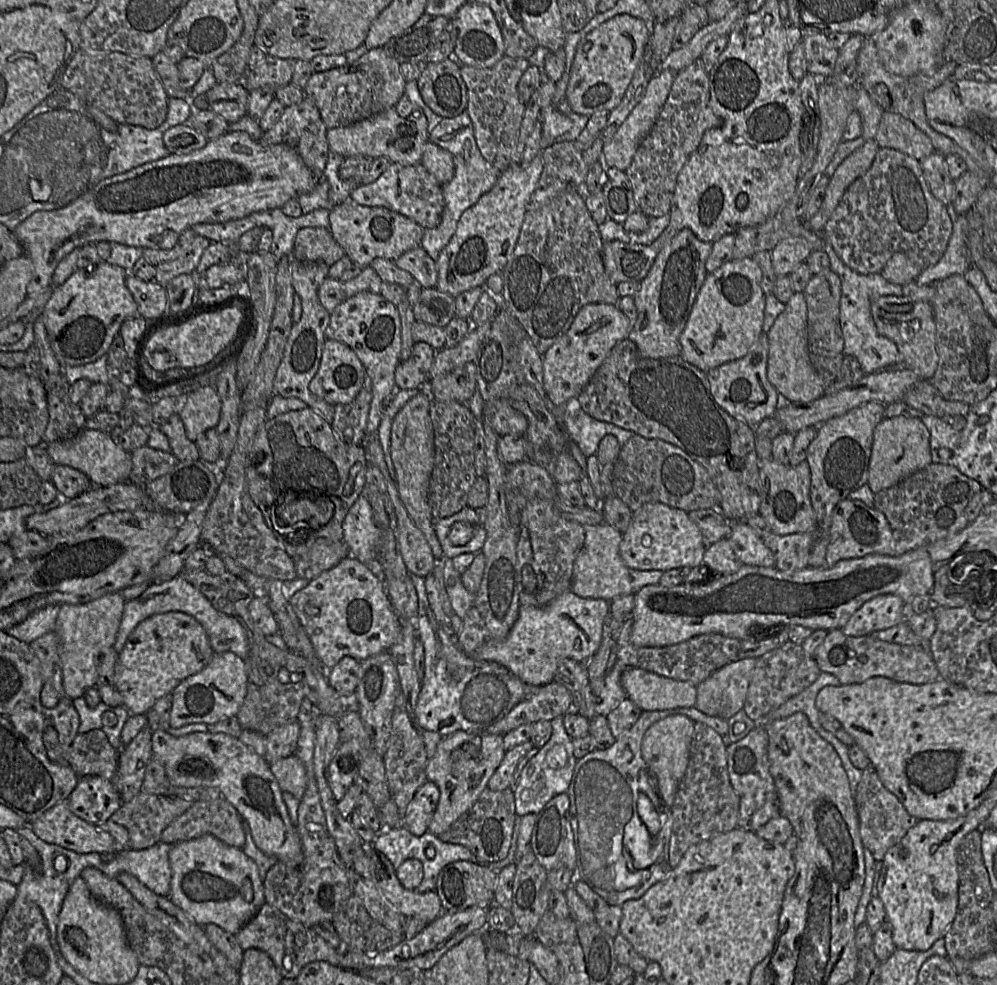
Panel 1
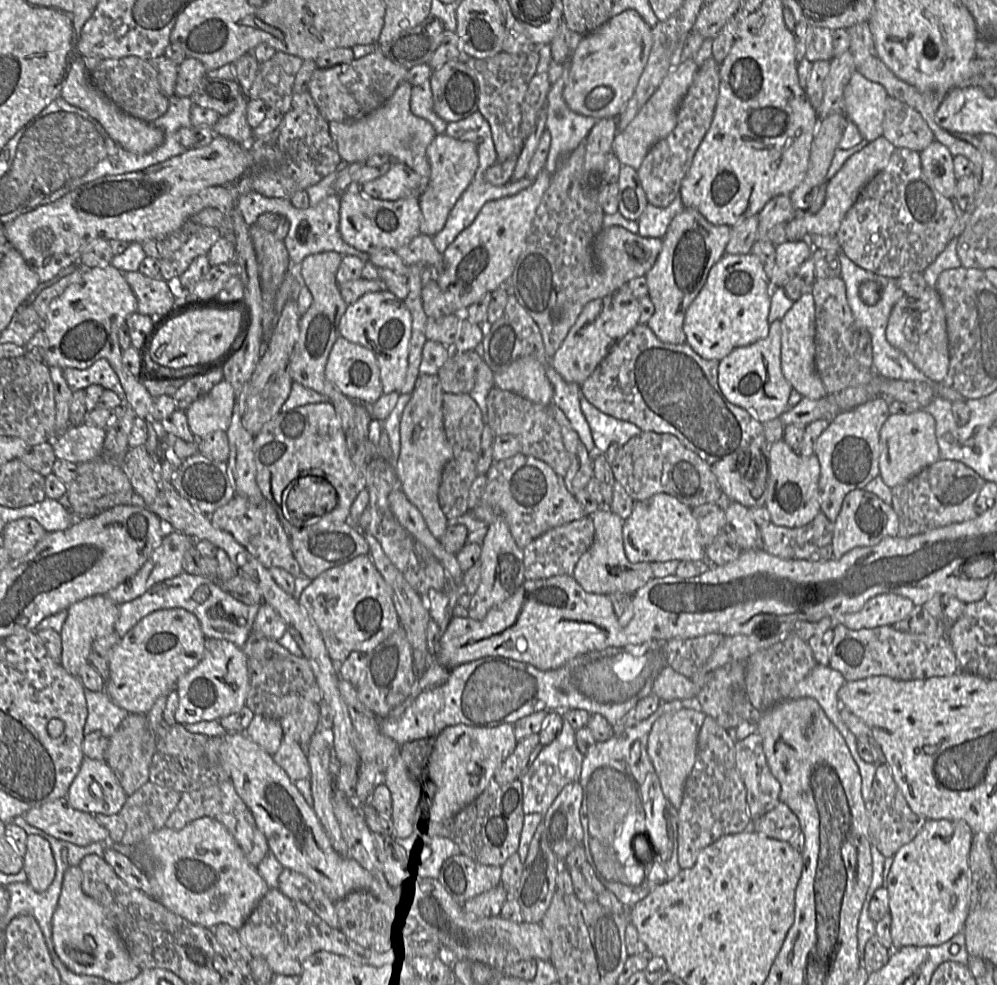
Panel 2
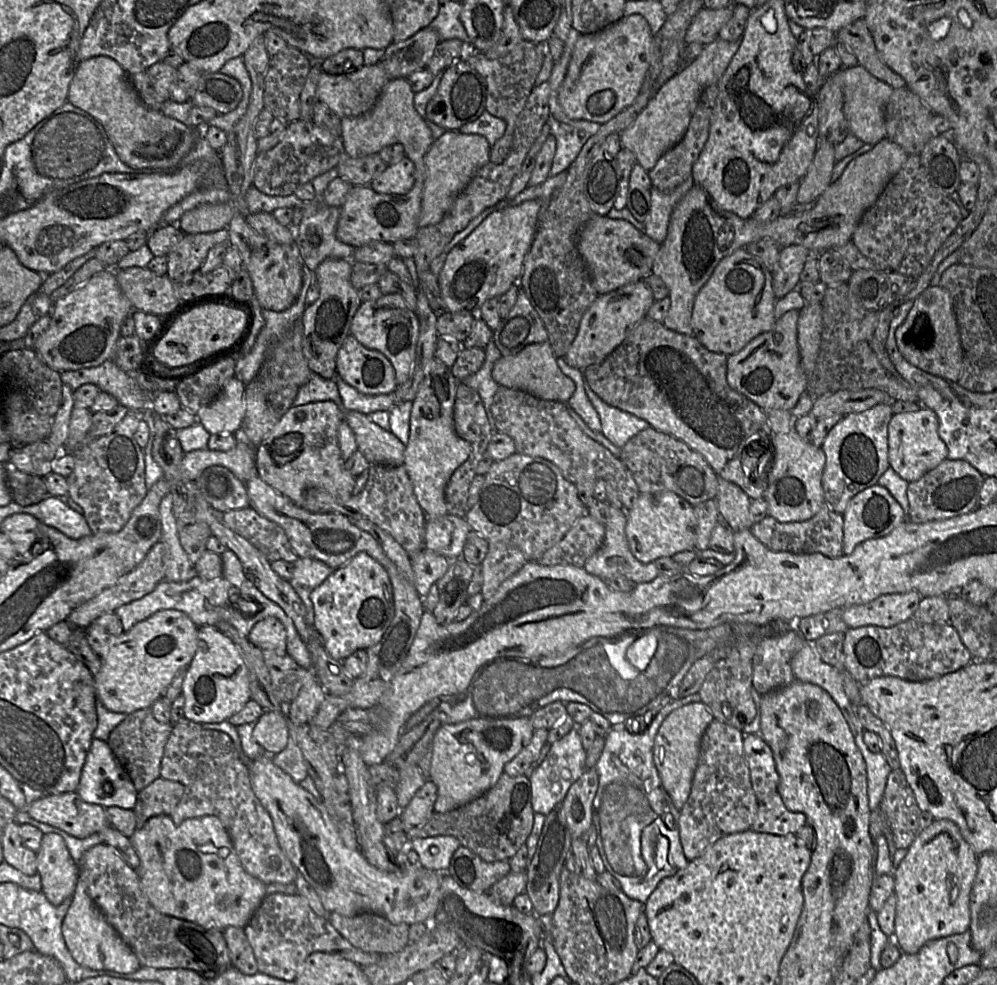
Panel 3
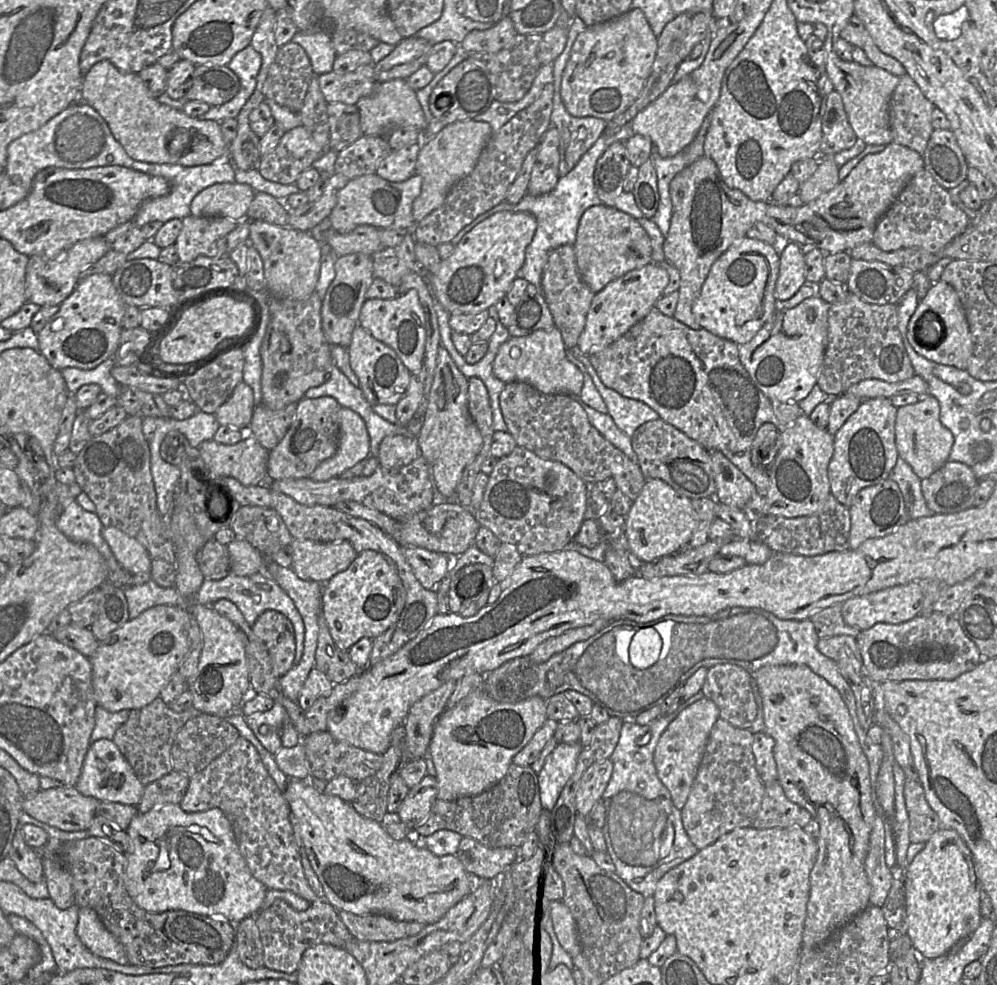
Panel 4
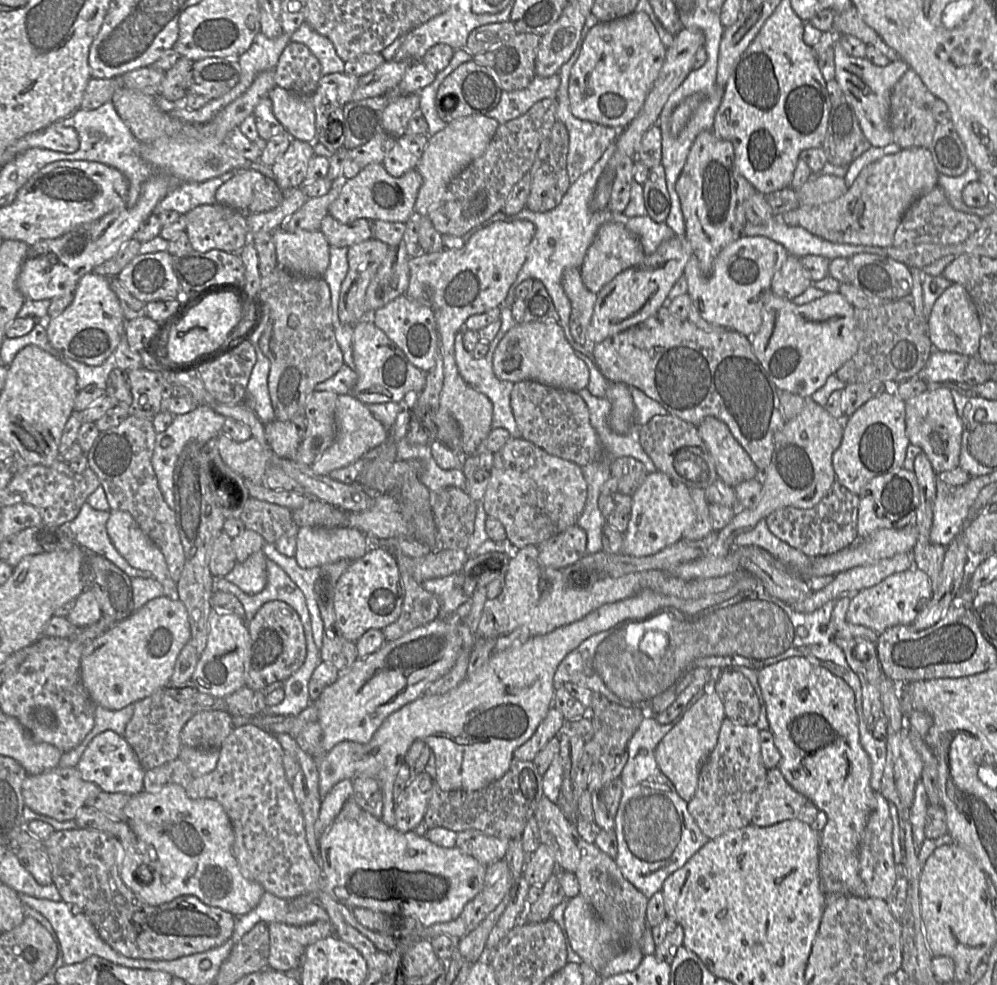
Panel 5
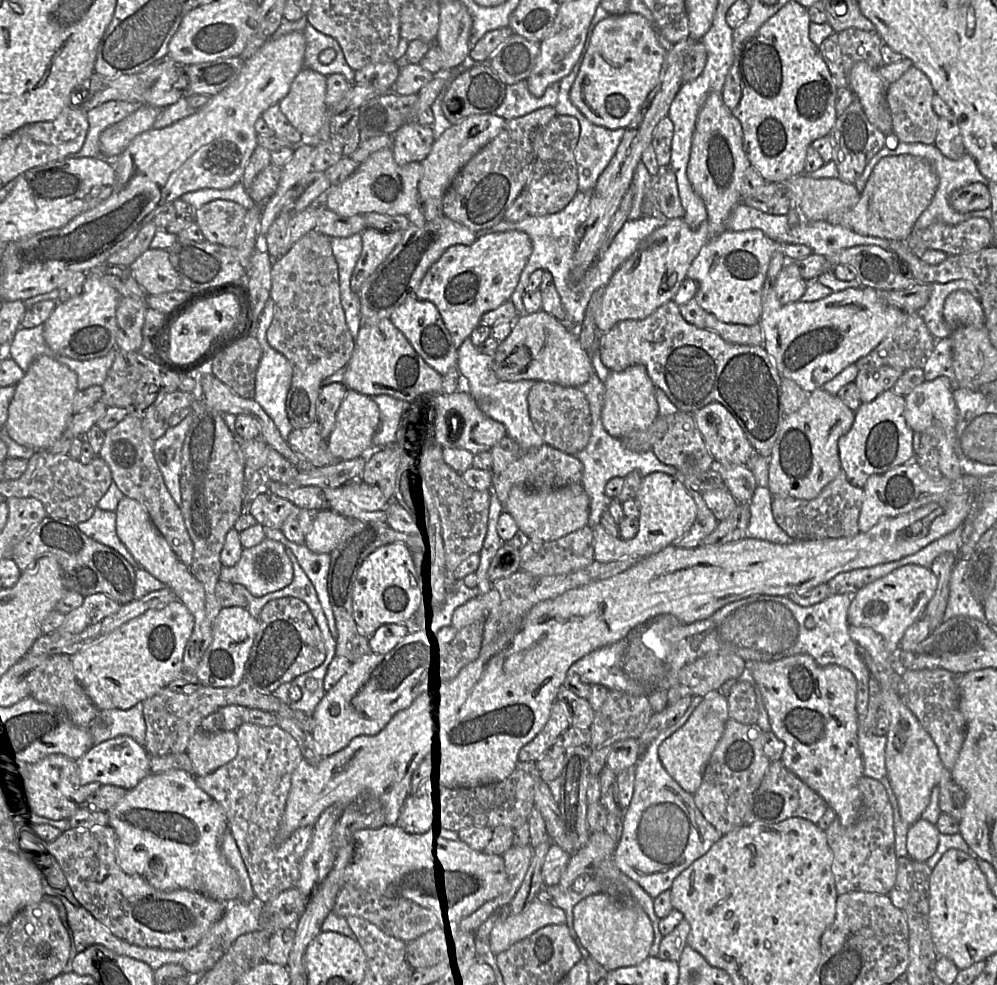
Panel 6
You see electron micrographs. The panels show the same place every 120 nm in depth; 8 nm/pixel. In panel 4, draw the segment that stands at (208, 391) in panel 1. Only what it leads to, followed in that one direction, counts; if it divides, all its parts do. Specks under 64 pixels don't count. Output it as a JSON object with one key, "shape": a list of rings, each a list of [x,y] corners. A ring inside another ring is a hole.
{"shape":[[[244,381],[239,383],[230,398],[214,413],[220,425],[246,431],[255,408],[252,388]]]}

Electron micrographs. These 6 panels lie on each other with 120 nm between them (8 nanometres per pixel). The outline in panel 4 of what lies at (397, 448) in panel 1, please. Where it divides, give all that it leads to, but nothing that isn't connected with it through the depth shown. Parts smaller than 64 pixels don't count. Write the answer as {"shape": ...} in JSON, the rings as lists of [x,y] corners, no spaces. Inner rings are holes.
{"shape":[[[442,345],[438,347],[434,379],[426,399],[424,422],[417,442],[421,456],[431,468],[436,490],[445,498],[454,498],[462,472],[478,453],[483,438],[468,412],[468,379]]]}

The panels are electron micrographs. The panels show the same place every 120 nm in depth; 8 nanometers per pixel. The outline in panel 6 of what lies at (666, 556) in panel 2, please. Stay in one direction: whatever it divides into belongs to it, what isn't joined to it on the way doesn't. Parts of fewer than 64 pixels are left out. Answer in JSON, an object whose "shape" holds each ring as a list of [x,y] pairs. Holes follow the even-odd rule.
{"shape":[[[662,472],[644,476],[634,499],[639,509],[639,530],[630,540],[613,537],[602,524],[593,528],[594,557],[599,562],[611,562],[623,557],[647,557],[676,543],[690,529],[697,515],[694,499],[686,487],[675,477]]]}

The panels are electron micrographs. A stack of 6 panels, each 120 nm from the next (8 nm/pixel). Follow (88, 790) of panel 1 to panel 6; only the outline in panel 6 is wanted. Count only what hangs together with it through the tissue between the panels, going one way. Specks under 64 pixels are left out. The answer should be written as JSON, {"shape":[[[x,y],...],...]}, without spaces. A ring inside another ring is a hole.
{"shape":[[[119,735],[107,739],[92,745],[78,761],[81,784],[99,782],[101,785],[114,785],[130,790],[150,773],[150,758],[143,744],[129,736]]]}

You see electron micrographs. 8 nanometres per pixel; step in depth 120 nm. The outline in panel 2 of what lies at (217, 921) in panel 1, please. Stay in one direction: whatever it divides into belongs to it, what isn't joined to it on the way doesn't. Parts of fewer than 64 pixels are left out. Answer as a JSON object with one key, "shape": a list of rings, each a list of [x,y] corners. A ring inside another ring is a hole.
{"shape":[[[202,817],[180,830],[164,826],[151,833],[142,845],[144,846],[142,851],[150,866],[148,875],[154,884],[153,898],[170,912],[195,925],[213,929],[219,924],[227,924],[239,930],[269,891],[265,880],[257,868],[249,863],[234,837],[215,819]]]}

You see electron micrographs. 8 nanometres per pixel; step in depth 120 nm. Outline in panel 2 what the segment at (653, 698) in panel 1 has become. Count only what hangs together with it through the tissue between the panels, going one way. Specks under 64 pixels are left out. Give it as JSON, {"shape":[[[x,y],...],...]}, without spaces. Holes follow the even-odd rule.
{"shape":[[[669,666],[660,671],[652,687],[652,694],[662,702],[690,699],[696,697],[698,692],[699,690],[689,678]]]}

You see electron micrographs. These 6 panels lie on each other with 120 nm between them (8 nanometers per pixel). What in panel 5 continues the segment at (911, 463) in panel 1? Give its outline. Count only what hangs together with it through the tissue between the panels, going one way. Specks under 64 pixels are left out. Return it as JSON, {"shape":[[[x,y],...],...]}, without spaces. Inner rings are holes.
{"shape":[[[941,385],[929,388],[904,402],[905,429],[909,443],[927,455],[936,473],[959,466],[962,421],[957,414],[950,387]]]}

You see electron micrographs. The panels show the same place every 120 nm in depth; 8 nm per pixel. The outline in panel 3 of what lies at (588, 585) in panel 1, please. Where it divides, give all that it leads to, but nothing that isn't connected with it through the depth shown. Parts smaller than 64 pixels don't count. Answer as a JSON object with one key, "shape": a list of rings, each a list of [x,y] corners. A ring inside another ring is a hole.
{"shape":[[[610,507],[610,515],[605,524],[605,537],[602,546],[584,563],[583,568],[591,575],[603,580],[613,576],[623,575],[634,584],[651,582],[658,577],[671,577],[686,571],[686,568],[676,563],[672,557],[658,558],[650,563],[641,563],[630,551],[625,528],[627,512],[624,509]]]}

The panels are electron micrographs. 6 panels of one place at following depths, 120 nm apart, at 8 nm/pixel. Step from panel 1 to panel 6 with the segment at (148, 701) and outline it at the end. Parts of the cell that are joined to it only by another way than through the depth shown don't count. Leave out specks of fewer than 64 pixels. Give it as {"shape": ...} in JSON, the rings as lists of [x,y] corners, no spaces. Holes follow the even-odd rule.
{"shape":[[[179,600],[163,608],[149,609],[129,620],[111,633],[83,647],[70,656],[75,676],[86,694],[99,711],[108,709],[126,710],[155,695],[183,671],[183,653],[194,626],[194,618]]]}

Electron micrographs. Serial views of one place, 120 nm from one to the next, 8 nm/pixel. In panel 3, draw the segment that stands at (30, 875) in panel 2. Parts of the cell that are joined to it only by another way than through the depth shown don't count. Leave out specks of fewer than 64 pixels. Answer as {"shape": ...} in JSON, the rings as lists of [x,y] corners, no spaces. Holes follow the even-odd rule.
{"shape":[[[54,833],[43,834],[36,854],[41,892],[52,905],[59,906],[65,899],[73,896],[79,868],[63,839]]]}

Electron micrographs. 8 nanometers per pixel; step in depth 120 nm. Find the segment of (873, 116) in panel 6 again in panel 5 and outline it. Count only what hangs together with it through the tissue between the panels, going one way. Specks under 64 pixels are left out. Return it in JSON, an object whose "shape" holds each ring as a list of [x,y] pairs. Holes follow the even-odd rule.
{"shape":[[[839,42],[834,47],[835,81],[839,84],[844,97],[853,107],[861,130],[873,147],[884,147],[892,143],[889,124],[889,109],[891,92],[897,81],[909,69],[909,65],[898,59],[880,67],[871,63],[867,58],[849,56]]]}

